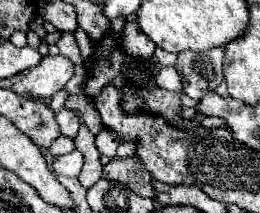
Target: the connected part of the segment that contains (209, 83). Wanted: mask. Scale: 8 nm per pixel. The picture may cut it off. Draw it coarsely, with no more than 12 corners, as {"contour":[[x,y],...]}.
{"contour":[[225,49],[177,55],[185,93],[201,99],[223,81]]}

